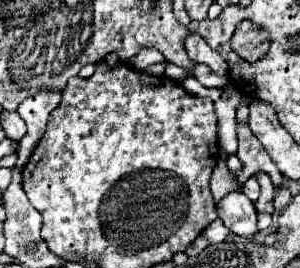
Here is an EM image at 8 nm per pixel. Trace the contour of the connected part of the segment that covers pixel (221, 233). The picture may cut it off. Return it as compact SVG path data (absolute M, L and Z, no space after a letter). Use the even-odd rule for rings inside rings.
M215 218L215 222L203 232L203 236L209 240L209 242L223 242L227 238L229 230L225 228L225 224L221 218Z

